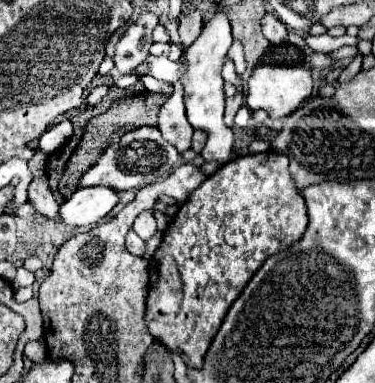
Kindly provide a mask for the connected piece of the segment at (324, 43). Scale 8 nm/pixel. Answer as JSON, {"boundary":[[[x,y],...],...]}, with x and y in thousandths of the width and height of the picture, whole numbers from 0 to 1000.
{"boundary":[[[819,91],[813,97],[819,117],[835,128],[835,133],[851,133],[851,138],[877,138],[888,128],[904,128],[915,117],[957,117],[957,102],[952,97],[936,97],[936,91],[915,91],[915,97],[883,97],[883,91],[851,91],[851,97],[835,97],[835,91]]]}

